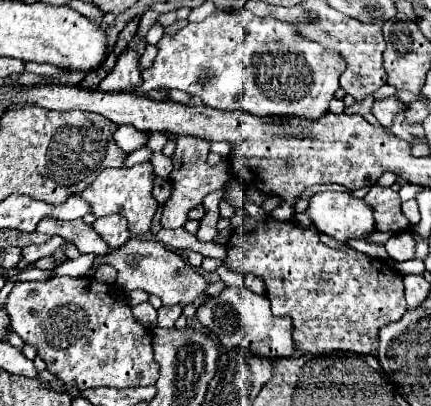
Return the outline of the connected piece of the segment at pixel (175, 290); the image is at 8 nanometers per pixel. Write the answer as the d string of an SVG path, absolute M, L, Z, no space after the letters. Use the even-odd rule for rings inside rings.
M133 238L123 248L117 248L107 256L97 256L88 276L92 277L100 264L111 264L113 268L117 268L117 272L119 272L117 286L119 288L123 288L127 292L129 290L145 290L147 294L155 294L163 300L163 306L193 304L195 308L199 308L209 300L209 296L205 294L209 288L209 282L201 276L201 272L189 264L183 264L183 258L177 252L167 250L159 242Z

